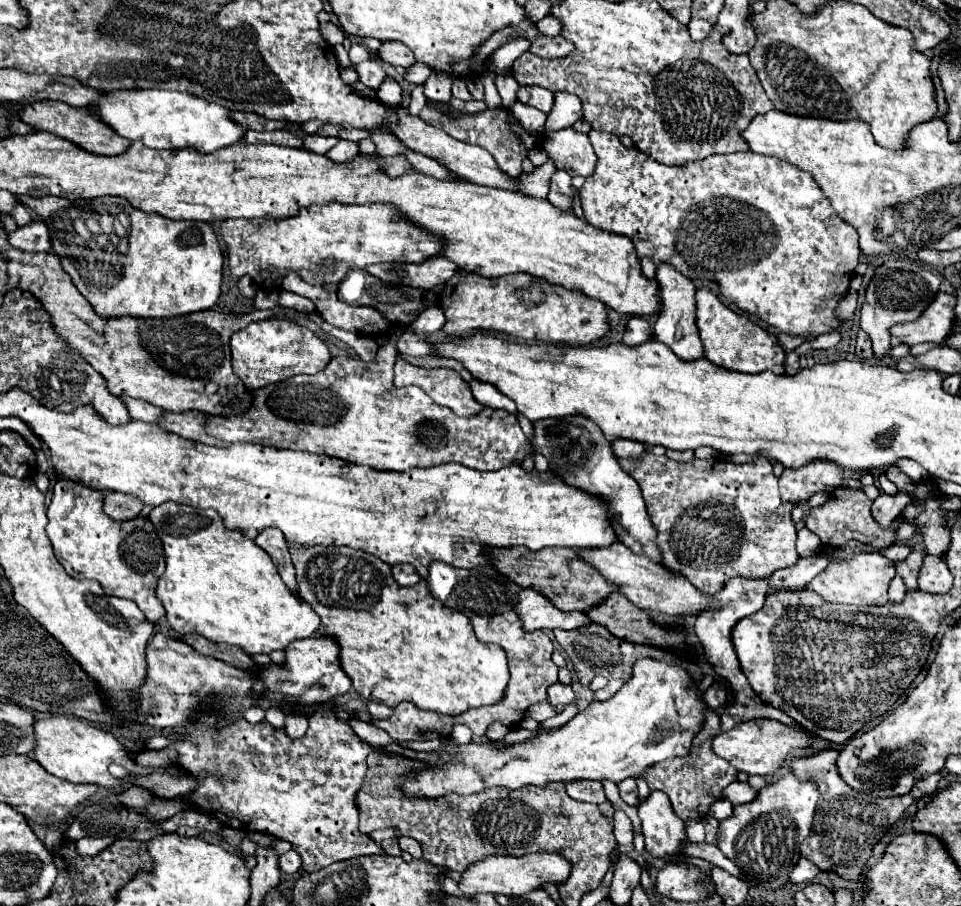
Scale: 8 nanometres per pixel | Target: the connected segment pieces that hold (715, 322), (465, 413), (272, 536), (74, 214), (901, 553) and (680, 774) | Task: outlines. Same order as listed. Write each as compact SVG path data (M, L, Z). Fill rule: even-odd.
M706 287L696 289L696 307L698 307L696 325L700 329L704 357L708 361L724 369L742 371L742 373L762 373L762 371L772 371L776 375L784 373L786 353L774 335L764 331L760 325L752 323L748 317L736 315Z
M398 357L394 375L396 387L418 385L438 405L450 407L458 417L472 417L484 409L484 405L474 399L468 383L454 369L422 369Z
M270 527L270 529L264 529L256 539L256 545L262 547L270 559L274 561L282 581L290 587L290 591L296 595L299 601L302 601L302 598L298 595L298 585L296 585L296 579L294 579L294 565L290 561L290 551L288 551L288 543L284 539L284 535L280 533L280 529L276 527Z
M28 197L28 199L22 199L22 203L24 203L24 205L30 205L30 207L32 207L32 209L34 209L34 211L36 211L36 213L40 213L40 215L42 215L42 219L44 219L44 223L46 223L46 225L48 225L48 231L50 231L50 239L52 239L52 247L54 247L54 251L56 251L56 253L58 253L58 255L60 255L60 259L62 259L62 267L64 267L64 271L66 271L66 273L70 273L70 277L72 277L72 281L74 281L74 285L76 285L76 287L78 287L78 291L80 291L80 293L82 293L82 295L84 295L84 297L86 297L86 299L88 299L88 301L90 301L90 303L92 303L92 307L94 307L94 309L96 309L96 313L98 313L98 315L102 315L102 317L122 317L122 315L132 315L132 317L174 317L174 315L182 315L182 313L192 313L192 311L204 311L204 309L210 309L210 307L212 307L212 305L214 305L214 303L216 303L216 301L218 301L218 297L220 297L220 287L222 287L222 267L224 267L224 253L222 253L222 249L220 249L220 241L218 241L218 235L216 235L216 231L214 231L214 229L212 229L212 225L208 225L208 223L204 223L204 221L174 221L174 219L168 219L168 217L164 217L164 215L160 215L160 213L144 213L144 211L142 211L142 209L136 209L136 207L132 207L132 205L130 205L130 203L126 203L126 205L124 205L124 213L128 213L128 227L126 227L126 225L122 225L122 233L114 233L114 218L113 218L113 216L112 216L112 215L110 215L110 214L109 214L109 213L108 213L108 212L107 212L107 211L106 211L106 210L105 210L105 213L103 213L103 214L102 214L102 215L101 215L101 216L100 216L100 217L99 217L99 223L100 223L100 226L101 226L101 229L102 229L102 232L103 232L103 233L105 233L105 234L107 234L107 235L108 235L108 237L104 237L104 235L94 235L94 233L90 233L90 231L88 231L88 227L86 227L86 219L84 219L84 209L85 209L85 210L89 210L89 211L92 211L92 206L88 206L88 207L86 207L86 208L83 208L83 209L78 209L78 211L76 211L76 209L72 209L72 207L66 207L66 205L68 205L68 203L70 203L70 201L68 201L68 199L64 199L64 197L44 197L44 199L34 199L34 197Z
M892 543L888 549L882 551L882 555L886 555L888 559L894 559L894 561L908 557L908 553L910 553L910 547L904 543Z
M692 749L692 755L686 758L676 757L666 759L660 763L648 767L645 771L640 773L637 778L644 777L650 785L650 789L662 789L674 807L674 813L680 819L702 819L708 813L708 807L718 801L722 795L720 791L730 785L732 781L736 781L736 769L730 769L726 761L722 759L714 759L708 763L702 753L698 755L698 751ZM710 767L710 769L708 769Z

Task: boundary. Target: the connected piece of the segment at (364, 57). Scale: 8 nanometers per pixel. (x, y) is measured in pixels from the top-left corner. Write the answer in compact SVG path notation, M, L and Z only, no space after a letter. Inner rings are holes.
M354 43L352 47L350 47L350 51L348 51L348 55L350 55L350 61L354 61L354 63L360 63L360 61L368 61L368 59L374 59L374 61L378 61L378 63L384 63L378 55L374 55L374 53L370 53L364 45L360 45L360 43Z

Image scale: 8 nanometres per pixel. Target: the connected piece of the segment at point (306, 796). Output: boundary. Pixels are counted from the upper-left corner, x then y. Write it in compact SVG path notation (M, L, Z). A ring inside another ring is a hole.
M316 709L314 715L310 717L310 727L308 727L306 735L304 735L302 739L296 739L296 741L290 739L284 731L274 729L268 721L262 721L262 723L258 723L258 725L250 725L250 723L248 723L244 717L240 717L240 715L218 717L218 715L202 713L202 715L196 715L196 717L194 717L194 723L192 723L192 725L182 727L182 729L174 729L174 731L182 733L184 739L182 739L180 743L170 745L170 747L178 751L178 763L180 763L188 773L192 773L192 775L200 781L200 787L198 787L192 795L188 795L188 797L172 799L172 803L152 803L152 805L148 805L148 807L144 809L144 813L146 813L148 817L152 817L152 819L168 819L168 817L176 815L176 813L182 809L182 801L184 801L184 803L194 803L200 811L210 811L214 817L218 817L218 819L220 819L222 823L226 823L228 827L236 827L236 829L244 829L244 831L246 831L246 829L248 829L248 831L262 831L262 833L270 833L270 835L274 835L274 837L278 837L278 839L290 841L292 847L294 847L294 851L300 853L302 865L304 865L306 871L318 871L318 869L328 867L328 865L332 865L332 863L336 863L336 861L342 861L342 859L352 859L352 857L360 857L360 855L382 855L382 853L384 853L384 849L382 849L376 841L372 841L368 835L360 833L360 829L358 829L358 815L360 815L360 813L358 813L358 809L356 809L356 789L360 789L360 785L364 783L366 757L368 757L368 753L372 751L372 747L370 747L368 743L364 743L364 741L354 733L354 729L352 729L346 721L336 719L336 715L334 715L330 709Z

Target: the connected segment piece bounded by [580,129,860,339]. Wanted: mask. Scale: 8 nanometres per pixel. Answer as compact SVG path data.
M590 131L588 133L590 143L598 155L598 163L596 163L596 171L584 181L582 189L580 189L580 201L582 201L582 209L584 209L584 219L604 231L610 233L618 233L618 235L626 235L630 237L630 241L634 243L634 249L638 253L638 259L652 259L656 265L668 263L672 265L676 271L680 271L684 277L692 279L692 281L714 281L720 287L720 293L724 295L724 299L728 299L732 305L736 305L738 309L742 309L748 315L754 315L758 319L762 319L764 323L778 327L784 333L790 335L808 335L810 339L816 339L822 333L828 333L832 329L840 329L840 321L836 319L836 305L838 301L848 293L848 283L850 283L850 275L854 275L854 269L858 265L858 257L860 257L860 247L858 247L858 233L852 225L848 225L846 221L842 221L840 217L836 217L836 211L832 209L828 197L824 197L816 185L816 181L812 181L812 175L804 173L802 169L794 169L792 165L788 165L786 161L774 159L774 157L766 157L766 155L758 155L752 151L746 153L730 153L730 155L710 155L704 161L696 161L696 163L688 163L684 167L666 167L658 161L654 161L652 157L648 157L646 153L638 151L638 149L628 149L622 145L622 141L612 135L612 133L602 133L602 131Z

